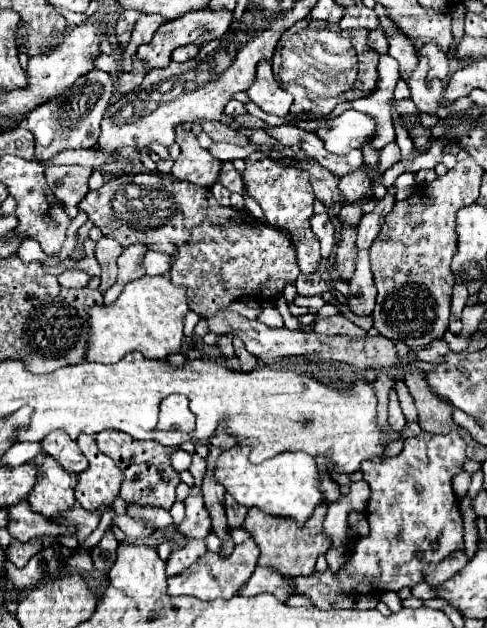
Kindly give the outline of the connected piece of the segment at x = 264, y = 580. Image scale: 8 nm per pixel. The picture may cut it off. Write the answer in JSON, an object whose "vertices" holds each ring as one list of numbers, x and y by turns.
{"vertices":[[256,568,250,580,240,588,240,594,244,596,254,596,260,592,270,592,274,594,280,602,284,602,292,594,292,582,290,578,282,576,280,572,272,568]]}

